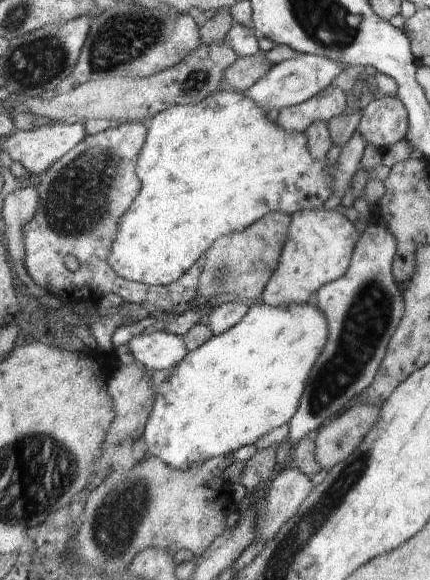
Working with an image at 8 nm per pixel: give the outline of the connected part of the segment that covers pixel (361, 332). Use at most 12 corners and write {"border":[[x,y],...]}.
{"border":[[371,218],[312,301],[327,342],[277,448],[373,382],[403,314],[395,238]]}

